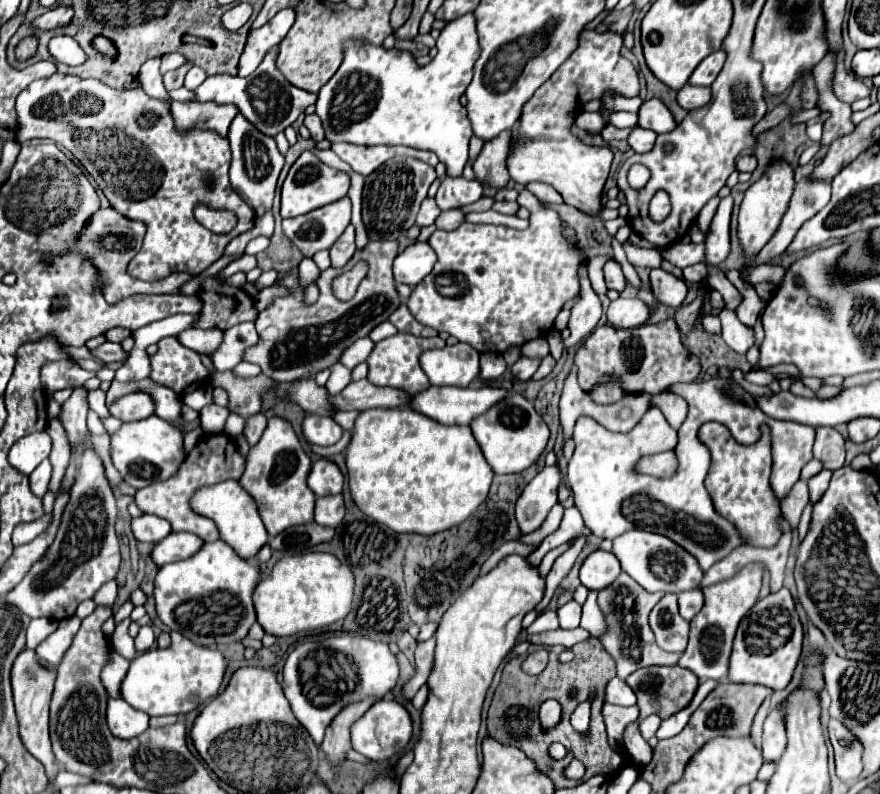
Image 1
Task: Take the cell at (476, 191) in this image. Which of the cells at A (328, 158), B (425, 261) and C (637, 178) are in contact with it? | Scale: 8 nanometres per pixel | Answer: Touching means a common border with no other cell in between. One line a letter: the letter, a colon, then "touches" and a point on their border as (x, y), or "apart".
A: apart
B: apart
C: apart

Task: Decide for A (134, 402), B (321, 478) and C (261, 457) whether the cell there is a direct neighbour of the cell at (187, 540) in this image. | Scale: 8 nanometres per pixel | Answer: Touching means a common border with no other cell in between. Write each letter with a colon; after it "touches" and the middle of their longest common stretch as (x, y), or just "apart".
A: apart
B: apart
C: apart

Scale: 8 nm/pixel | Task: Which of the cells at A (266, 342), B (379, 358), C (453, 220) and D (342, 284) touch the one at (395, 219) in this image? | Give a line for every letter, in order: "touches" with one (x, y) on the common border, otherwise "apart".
A: touches (385, 240)
B: apart
C: apart
D: apart

